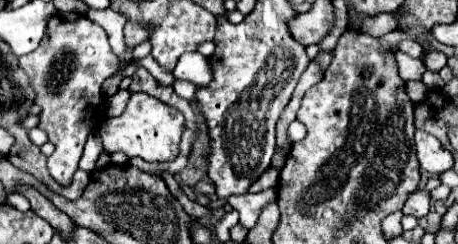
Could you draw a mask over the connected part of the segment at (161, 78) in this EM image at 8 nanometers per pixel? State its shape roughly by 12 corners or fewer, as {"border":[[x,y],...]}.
{"border":[[152,56],[134,60],[160,84],[170,86],[174,74],[164,70]]}

